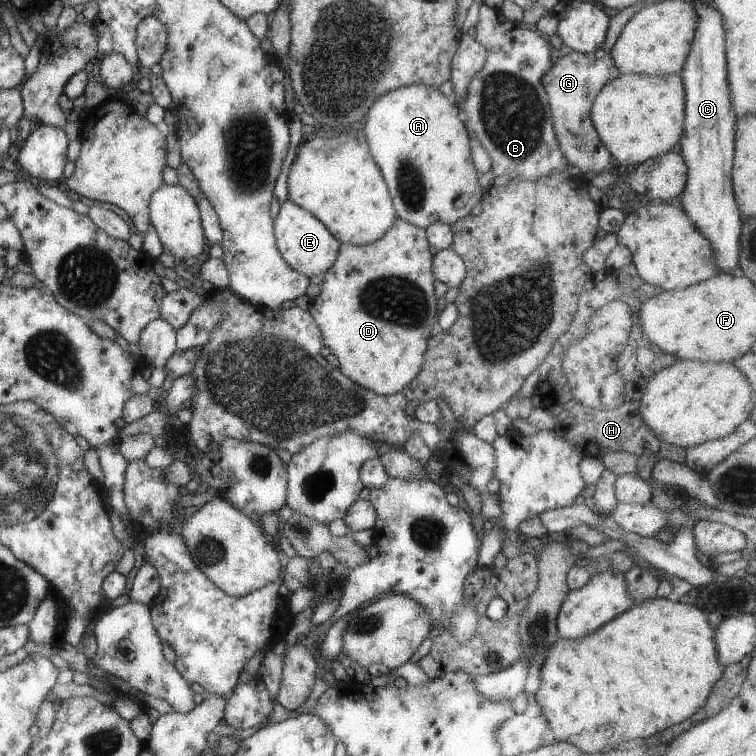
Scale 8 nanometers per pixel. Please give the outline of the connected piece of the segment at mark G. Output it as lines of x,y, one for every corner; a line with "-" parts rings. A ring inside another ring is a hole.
599,48
592,53
571,51
560,56
555,65
542,76
541,84
548,96
552,127
558,147
565,155
571,170
580,174
583,180
609,168
611,153
599,140
590,119
590,108
595,95
605,83
619,74
609,50

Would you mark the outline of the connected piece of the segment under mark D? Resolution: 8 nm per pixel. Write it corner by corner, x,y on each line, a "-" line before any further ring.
396,216
390,224
390,227
385,231
385,234
369,244
350,245
340,243
336,259
333,261
333,266
327,272
324,272
323,281
320,283
321,289
319,294
309,300
307,311
319,327
322,344
327,346
329,352
338,358
338,368
341,374
344,374
354,383
369,389
375,394
385,396
401,391
407,383
410,383
417,376
423,364
426,342
438,319
438,313
436,313
435,308
436,299
433,293
433,281
435,278
432,273
432,255
433,252
431,252
431,248
428,245
424,229
414,227
412,224

